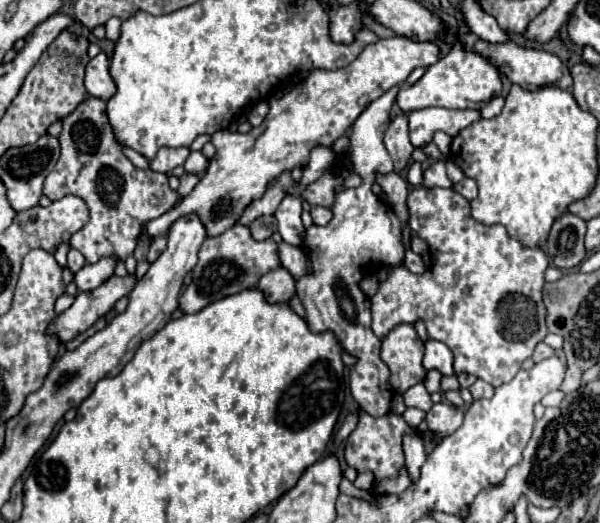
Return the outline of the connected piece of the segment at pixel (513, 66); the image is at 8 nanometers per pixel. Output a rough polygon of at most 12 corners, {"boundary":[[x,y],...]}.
{"boundary":[[464,35],[466,49],[492,59],[526,91],[572,87],[556,55]]}

